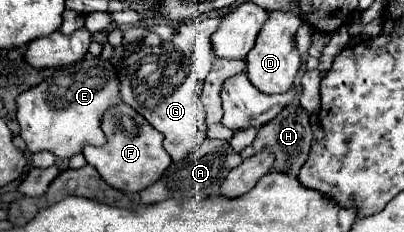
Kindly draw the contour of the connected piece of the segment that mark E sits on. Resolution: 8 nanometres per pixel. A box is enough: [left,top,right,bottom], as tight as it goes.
[17,57,121,157]

